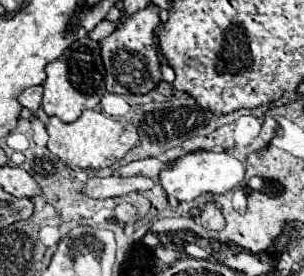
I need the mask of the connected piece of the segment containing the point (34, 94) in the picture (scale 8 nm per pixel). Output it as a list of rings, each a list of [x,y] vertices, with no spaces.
[[[34,85],[34,87],[28,87],[20,97],[18,101],[28,107],[30,111],[38,111],[40,107],[40,101],[42,101],[42,85]]]

